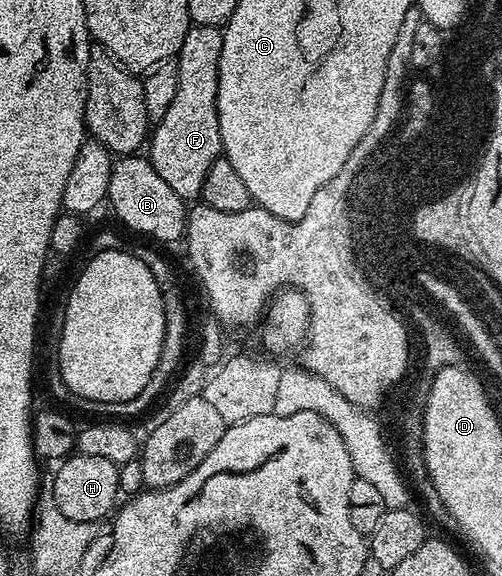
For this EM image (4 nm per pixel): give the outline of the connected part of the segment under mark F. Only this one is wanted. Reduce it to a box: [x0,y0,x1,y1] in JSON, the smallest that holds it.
[148,24,223,199]

